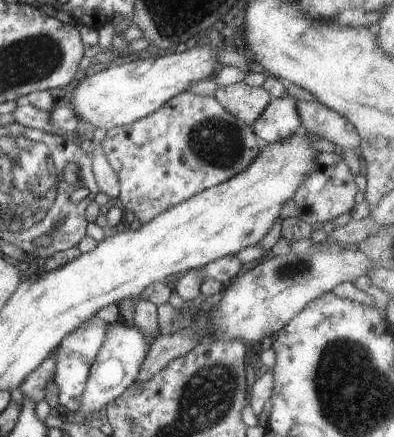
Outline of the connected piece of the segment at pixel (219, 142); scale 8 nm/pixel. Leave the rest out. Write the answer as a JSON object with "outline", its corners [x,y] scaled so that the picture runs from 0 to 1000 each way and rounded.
{"outline":[[[472,206],[424,227],[404,249],[350,277],[279,293],[254,332],[302,414],[297,453],[307,478],[332,483],[358,510],[373,510],[398,487],[612,396],[670,327],[642,309],[637,284],[627,286],[579,259],[541,217],[495,217]]]}

